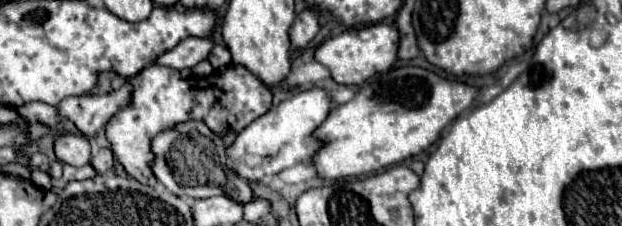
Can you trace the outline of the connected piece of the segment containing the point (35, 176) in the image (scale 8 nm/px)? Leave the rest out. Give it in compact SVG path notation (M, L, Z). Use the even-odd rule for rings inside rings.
M35 167L31 169L31 181L41 189L51 189L51 177L45 171L39 171Z

